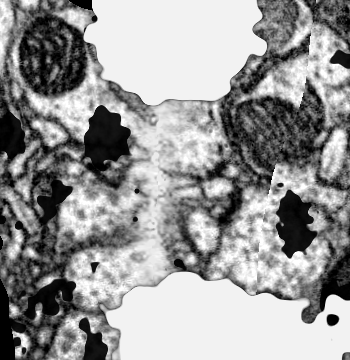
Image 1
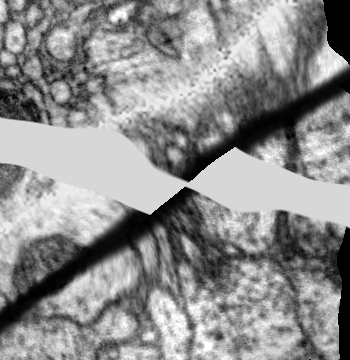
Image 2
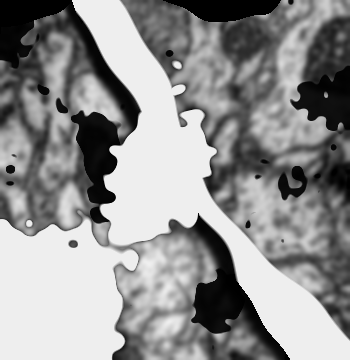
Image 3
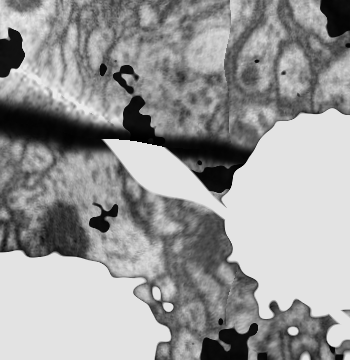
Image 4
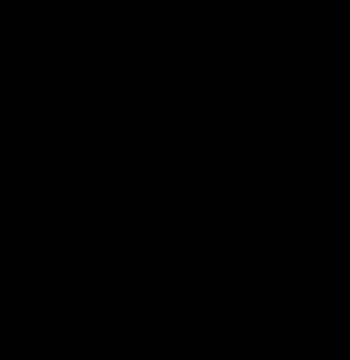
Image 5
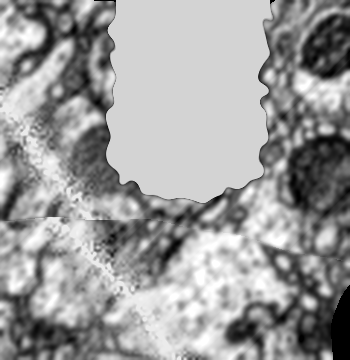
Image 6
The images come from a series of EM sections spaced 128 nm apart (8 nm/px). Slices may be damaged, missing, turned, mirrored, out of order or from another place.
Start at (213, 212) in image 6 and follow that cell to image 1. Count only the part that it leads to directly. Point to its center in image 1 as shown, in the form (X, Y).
(99, 206)

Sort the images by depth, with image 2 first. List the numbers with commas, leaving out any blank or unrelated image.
2, 4, 6, 1, 3

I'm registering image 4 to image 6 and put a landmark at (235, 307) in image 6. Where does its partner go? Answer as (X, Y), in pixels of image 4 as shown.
(69, 240)

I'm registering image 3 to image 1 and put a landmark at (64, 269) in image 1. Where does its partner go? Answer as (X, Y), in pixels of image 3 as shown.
(327, 273)

